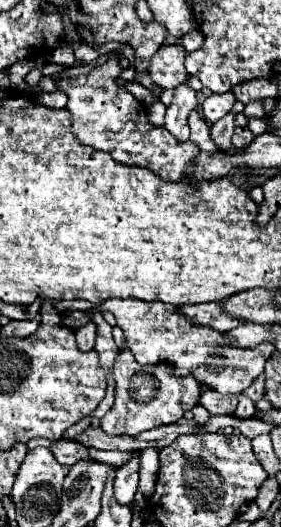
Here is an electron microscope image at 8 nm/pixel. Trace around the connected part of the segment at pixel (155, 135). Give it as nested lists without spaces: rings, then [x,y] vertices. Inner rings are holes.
[[[121,49],[111,53],[109,59],[103,65],[95,67],[89,75],[55,79],[57,89],[63,91],[69,99],[65,109],[71,113],[71,131],[81,145],[105,151],[117,163],[147,167],[165,181],[180,181],[188,168],[192,171],[195,169],[192,159],[197,149],[193,143],[177,143],[169,135],[169,131],[165,131],[165,127],[151,127],[151,123],[147,121],[145,105],[139,103],[125,87],[115,83],[123,71],[117,53],[121,53]],[[161,159],[165,159],[163,169]]]

